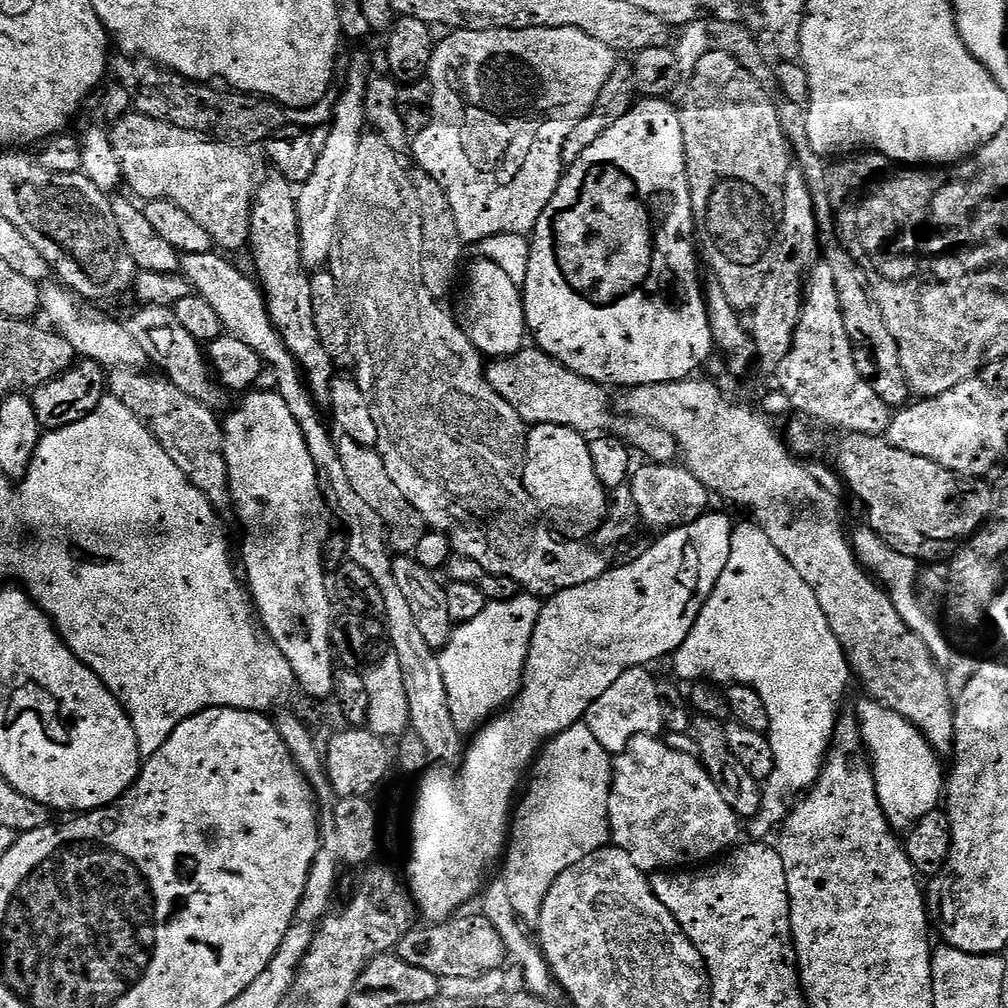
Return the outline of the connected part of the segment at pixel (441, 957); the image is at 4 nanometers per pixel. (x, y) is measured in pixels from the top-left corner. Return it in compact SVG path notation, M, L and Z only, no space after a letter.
M483 914L475 915L461 915L443 926L417 927L400 939L394 949L395 955L410 966L418 966L422 970L428 970L430 974L439 976L444 982L458 978L477 979L490 971L503 969L509 954L502 938Z

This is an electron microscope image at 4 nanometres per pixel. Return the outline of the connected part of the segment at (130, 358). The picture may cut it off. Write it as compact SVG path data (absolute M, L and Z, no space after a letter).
M48 282L39 289L40 306L42 316L49 320L56 335L62 337L75 350L77 357L85 360L93 360L105 370L131 369L136 370L145 363L142 350L138 342L128 332L123 323L112 320L98 320L90 318L80 312L81 301L75 292L68 291L59 282Z

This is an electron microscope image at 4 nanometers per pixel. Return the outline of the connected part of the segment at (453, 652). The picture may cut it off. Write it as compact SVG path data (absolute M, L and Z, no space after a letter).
M517 594L512 600L502 600L499 602L488 602L485 608L473 621L466 621L464 624L457 624L451 629L450 635L447 637L444 649L439 649L438 659L440 662L440 673L442 674L442 682L446 684L446 694L448 695L448 705L450 706L450 714L454 718L454 726L458 726L458 730L462 734L472 734L481 726L488 723L493 715L499 713L501 709L512 703L516 693L519 691L524 674L524 664L528 661L528 647L532 641L534 634L534 626L540 617L542 604L535 596L527 594Z

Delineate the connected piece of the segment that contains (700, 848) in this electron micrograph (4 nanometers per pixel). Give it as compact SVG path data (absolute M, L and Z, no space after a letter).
M639 736L613 759L612 793L608 795L610 840L615 847L626 850L634 866L646 874L684 870L689 866L703 865L700 864L703 860L715 861L721 854L737 847L741 839L740 824L741 817L737 816L730 802L722 798L718 786L714 786L714 778L691 751L671 749L663 739L654 736Z

